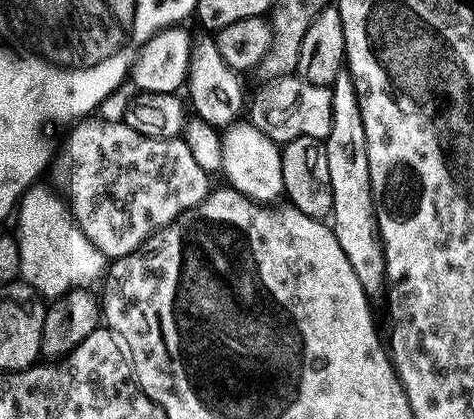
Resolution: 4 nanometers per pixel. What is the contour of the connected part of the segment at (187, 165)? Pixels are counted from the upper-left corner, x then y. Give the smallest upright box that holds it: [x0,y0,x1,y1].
[56,117,211,261]

